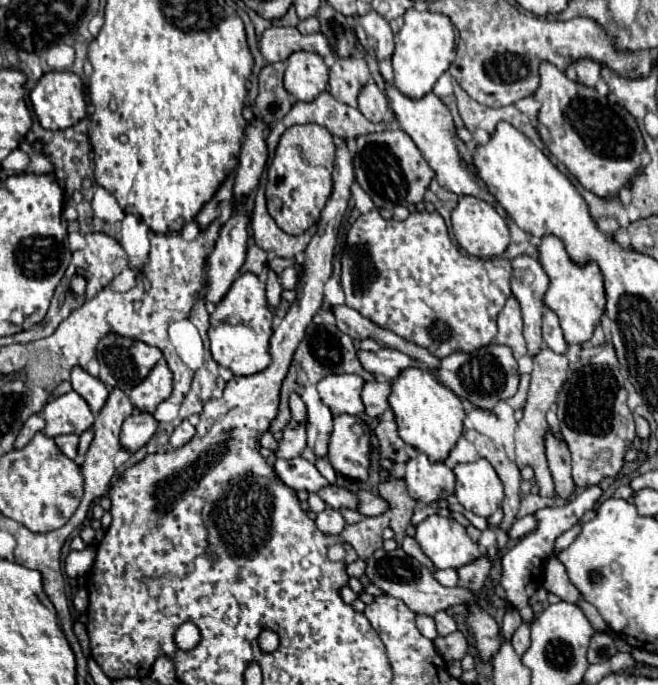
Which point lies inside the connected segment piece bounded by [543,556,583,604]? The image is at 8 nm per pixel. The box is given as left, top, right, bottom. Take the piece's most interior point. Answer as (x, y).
(555, 579)

